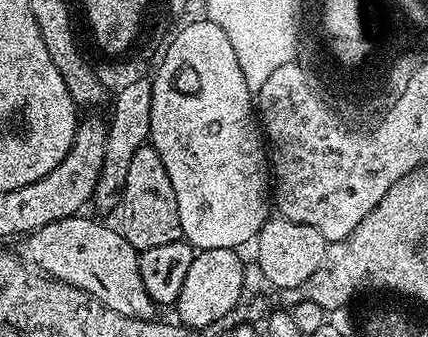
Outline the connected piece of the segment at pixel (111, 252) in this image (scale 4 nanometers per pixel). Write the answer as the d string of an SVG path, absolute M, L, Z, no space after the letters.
M77 213L62 220L50 221L25 234L18 246L21 261L41 275L90 293L90 297L102 301L102 305L114 309L114 313L122 313L122 317L151 320L158 306L146 293L142 283L134 245L130 245L130 241L126 241L115 226L107 227L104 223L95 223L83 217L83 214Z

